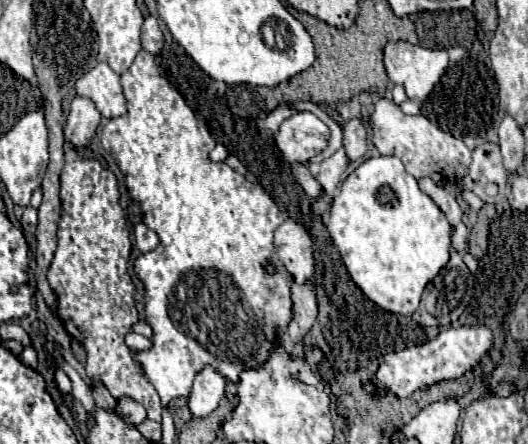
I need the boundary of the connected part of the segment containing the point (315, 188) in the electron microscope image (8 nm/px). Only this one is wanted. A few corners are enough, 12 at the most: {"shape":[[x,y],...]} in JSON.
{"shape":[[293,164],[305,194],[315,200],[323,194],[321,184],[309,176],[305,164]]}

